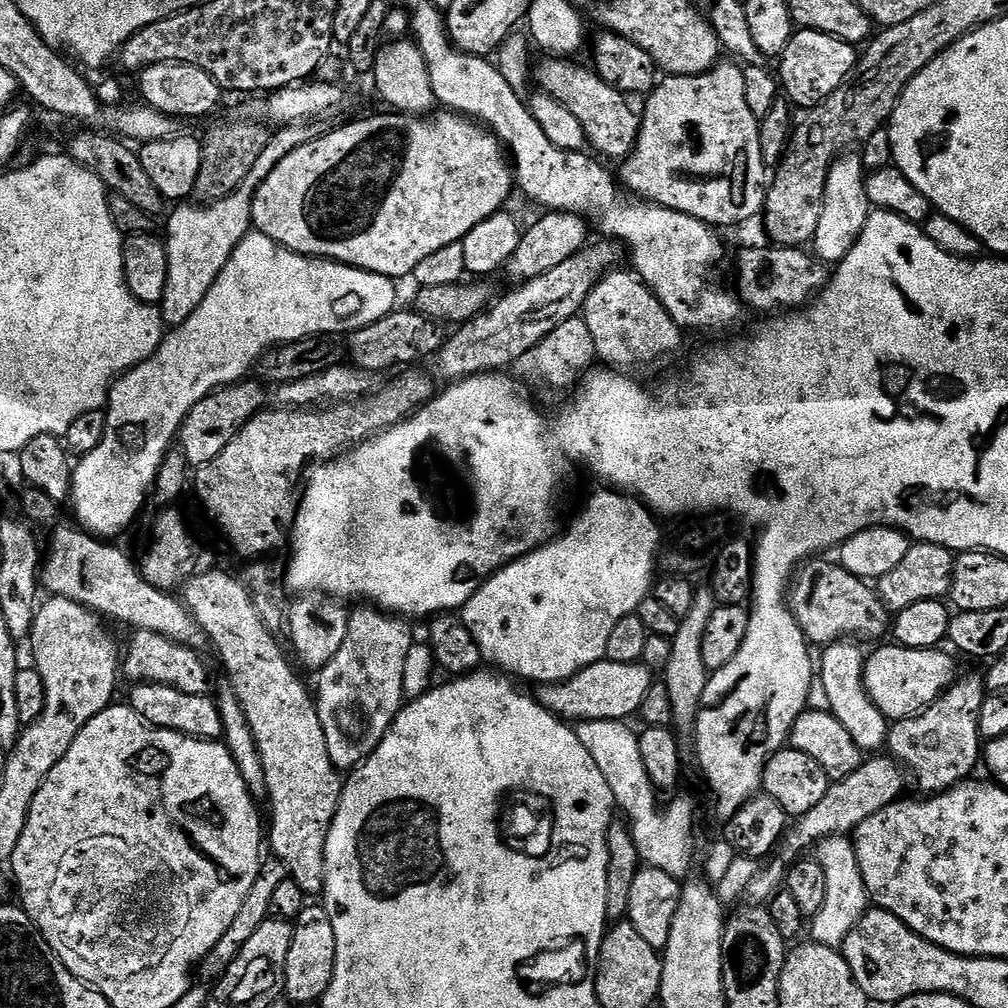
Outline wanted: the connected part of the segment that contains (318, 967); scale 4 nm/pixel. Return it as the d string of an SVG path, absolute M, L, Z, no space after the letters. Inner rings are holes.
M305 906L294 922L294 942L290 942L290 954L286 957L283 995L296 1004L315 1005L324 999L326 990L332 985L335 965L336 943L330 914L323 906Z

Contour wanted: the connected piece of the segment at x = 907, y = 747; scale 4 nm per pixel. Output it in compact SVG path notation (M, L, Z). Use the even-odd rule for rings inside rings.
M972 676L953 683L925 712L908 720L895 721L888 730L887 751L916 779L921 793L935 794L963 784L982 760L978 714L986 695L983 679ZM961 683L961 684L960 684ZM912 768L912 772L911 772Z

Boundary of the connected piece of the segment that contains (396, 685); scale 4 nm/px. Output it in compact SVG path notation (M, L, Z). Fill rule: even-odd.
M372 606L353 607L348 617L348 633L346 634L346 642L342 642L342 650L338 650L338 655L335 656L325 668L319 669L318 676L320 676L320 689L315 689L314 699L316 701L316 709L318 710L318 718L322 722L322 730L326 734L326 750L330 750L330 758L338 770L345 770L344 768L348 768L347 770L355 770L359 768L360 765L368 759L368 755L380 745L382 738L388 735L394 718L399 714L402 705L405 703L406 697L402 690L402 673L406 667L406 654L410 654L410 650L414 643L412 628L408 624L411 623L409 623L407 619L381 612Z

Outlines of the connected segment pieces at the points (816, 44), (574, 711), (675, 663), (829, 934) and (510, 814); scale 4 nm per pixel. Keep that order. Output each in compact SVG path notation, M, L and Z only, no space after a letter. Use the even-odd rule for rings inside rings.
M801 28L793 31L790 42L778 58L778 83L783 95L797 109L800 107L800 110L807 110L815 104L821 104L826 97L834 94L834 90L838 90L838 86L844 84L855 70L857 59L857 49L845 40Z
M607 658L591 664L559 684L541 684L535 689L535 699L553 716L565 722L590 720L623 720L635 717L644 705L646 694L654 682L654 672L644 663L610 662Z
M697 591L692 597L692 605L685 616L680 617L678 634L671 637L672 649L667 665L662 671L662 683L670 690L670 706L672 719L678 725L691 725L698 713L702 694L708 685L709 671L706 662L702 662L702 634L706 634L706 625L710 622L710 614L718 607L715 596L711 591Z
M828 837L817 845L816 859L826 875L826 901L823 908L811 919L811 939L828 947L841 947L850 930L864 916L870 904L864 879L857 864L856 849L849 837Z
M512 784L512 788L504 788L504 792L496 796L496 812L492 812L496 844L500 844L504 852L520 856L520 860L548 860L552 848L556 848L556 824L560 824L560 816L556 816L556 800L537 788Z

